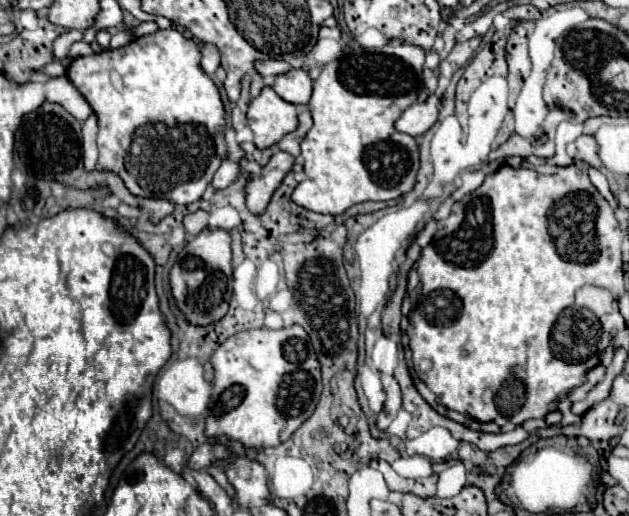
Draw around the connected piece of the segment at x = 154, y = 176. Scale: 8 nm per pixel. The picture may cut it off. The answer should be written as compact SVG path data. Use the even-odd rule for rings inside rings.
M156 30L154 34L134 38L118 50L74 58L66 76L90 102L98 118L100 158L96 170L114 172L122 178L126 188L140 198L162 198L174 204L200 200L214 172L226 158L226 118L216 84L200 68L200 48L194 40L186 40L178 30Z

